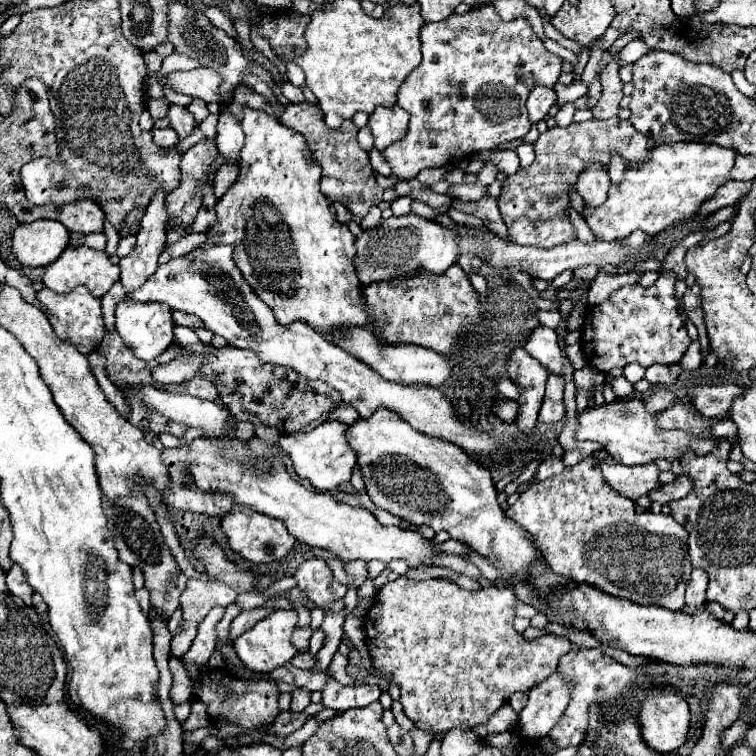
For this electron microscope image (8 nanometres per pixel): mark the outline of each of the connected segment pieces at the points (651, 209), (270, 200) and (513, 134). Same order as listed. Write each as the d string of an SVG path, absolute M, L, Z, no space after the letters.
M679 141L673 145L659 145L651 155L651 161L627 169L621 183L611 187L607 201L595 209L585 209L583 217L597 239L615 241L627 237L631 231L645 231L657 235L671 227L675 221L687 219L709 201L715 191L725 185L735 165L735 149L721 145L707 145L697 141Z
M245 109L241 127L245 131L243 177L239 177L237 183L219 199L215 207L217 223L207 231L207 245L233 245L237 267L263 303L273 309L279 325L287 327L293 321L303 321L323 335L361 327L379 337L379 329L369 321L361 283L353 267L355 237L347 225L339 223L329 211L329 199L319 189L321 169L311 161L303 137L293 129L283 127L275 117L255 109Z
M491 3L477 5L477 7L469 9L469 11L463 13L463 15L453 13L451 17L447 17L447 19L439 21L439 23L427 23L427 25L423 25L419 37L421 37L421 53L423 53L421 65L405 77L405 81L403 81L403 85L399 87L399 93L397 93L397 105L401 105L401 107L411 115L409 127L407 127L407 133L405 133L403 139L399 139L399 141L391 143L387 149L383 149L383 157L385 157L387 163L391 165L393 173L395 173L397 177L401 177L401 179L413 179L413 177L417 177L417 173L419 173L421 169L425 169L425 167L457 165L457 163L461 163L463 159L471 159L471 157L473 157L475 153L479 153L479 151L497 149L497 147L501 147L501 145L507 143L507 141L523 139L523 137L529 133L529 127L531 127L531 121L529 121L529 117L527 117L527 107L525 107L525 101L527 101L529 91L531 91L535 85L545 85L552 88L555 83L559 81L561 67L563 67L563 59L545 49L543 41L533 33L531 23L529 23L527 17L515 17L513 21L503 21Z

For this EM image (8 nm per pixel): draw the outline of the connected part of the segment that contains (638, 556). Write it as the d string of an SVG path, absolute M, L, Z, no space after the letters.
M589 457L573 467L565 467L555 477L533 483L519 495L515 505L511 505L505 515L531 535L531 541L539 549L543 561L559 575L591 583L613 597L629 599L639 605L659 605L673 611L687 605L685 583L693 569L687 549L687 529L671 515L655 515L651 511L635 513L633 501L627 501L627 497L611 489L611 485L603 479L601 461L595 457Z

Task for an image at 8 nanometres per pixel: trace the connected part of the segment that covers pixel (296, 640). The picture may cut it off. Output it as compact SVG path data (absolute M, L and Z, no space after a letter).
M305 627L305 629L295 629L295 633L293 633L293 645L295 645L295 649L297 651L305 651L307 647L309 647L309 639L311 639L311 629L309 627Z

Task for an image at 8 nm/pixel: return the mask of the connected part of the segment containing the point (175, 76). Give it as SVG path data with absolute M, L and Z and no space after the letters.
M193 69L193 71L175 71L167 75L169 85L185 95L199 97L205 103L221 103L221 75L213 69Z

